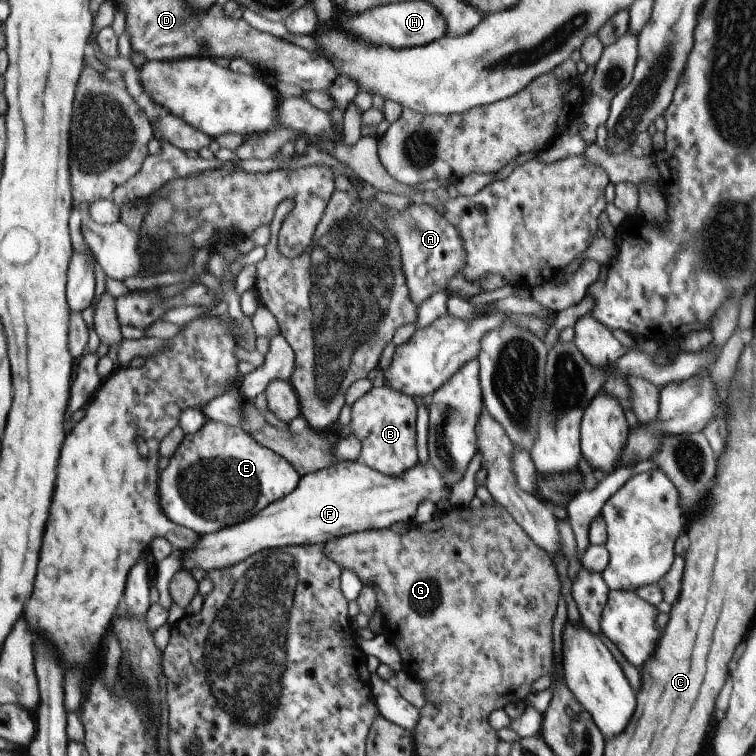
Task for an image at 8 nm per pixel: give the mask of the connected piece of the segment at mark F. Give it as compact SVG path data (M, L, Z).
M359 460L340 461L327 466L315 473L301 475L297 487L292 492L268 506L265 506L256 516L250 520L221 528L211 535L204 535L193 544L191 549L183 552L183 567L190 574L194 568L200 568L204 572L214 569L225 569L249 556L271 548L292 547L298 545L311 545L314 543L326 543L330 539L346 536L362 530L376 530L376 528L388 528L394 522L412 523L420 501L431 500L435 504L439 500L448 500L451 488L447 488L443 475L430 460L424 465L417 462L401 476L389 477L364 465Z

